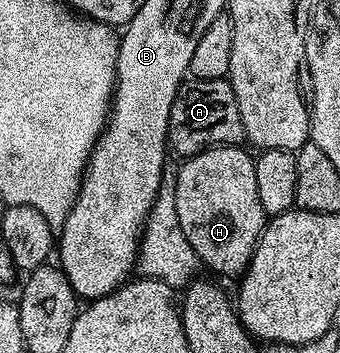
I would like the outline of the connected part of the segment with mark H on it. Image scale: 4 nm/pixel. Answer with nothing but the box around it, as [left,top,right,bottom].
[175,145,267,278]

